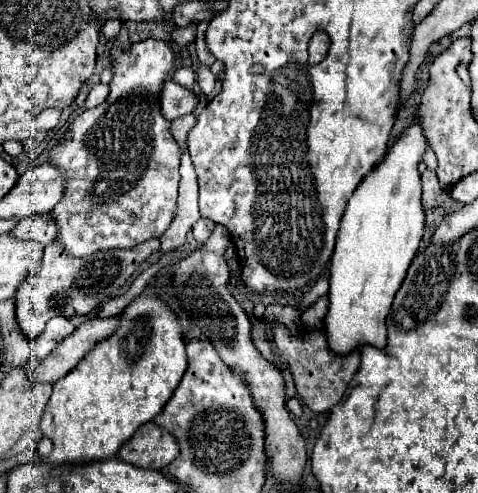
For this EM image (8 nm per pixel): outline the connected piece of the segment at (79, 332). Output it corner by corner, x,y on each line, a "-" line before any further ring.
119,317
107,319
87,319
83,321
71,337
67,337
59,347
47,355
47,359
37,361
37,365
27,363
27,375
33,383
55,383
57,379
65,377
83,355
101,339
109,337
119,325

